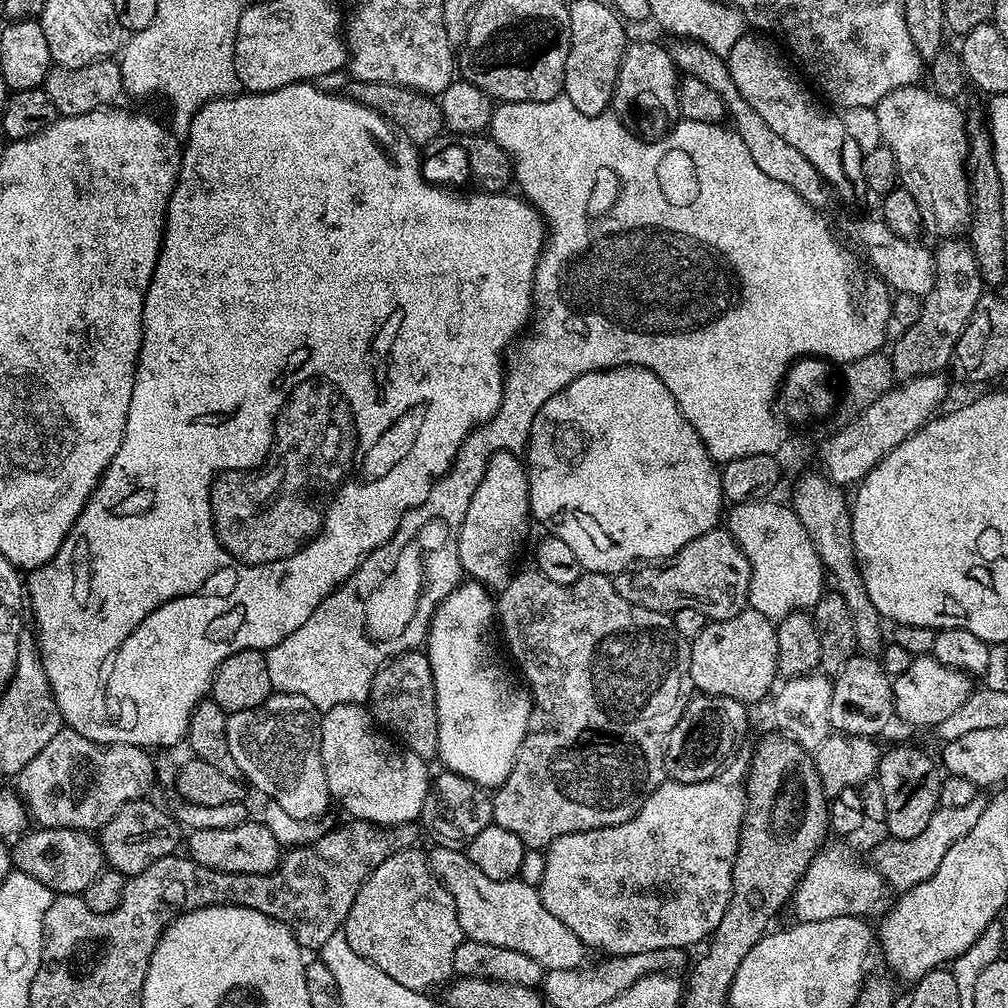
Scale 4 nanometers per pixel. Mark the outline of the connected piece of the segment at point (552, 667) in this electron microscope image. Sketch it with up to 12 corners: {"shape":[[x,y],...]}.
{"shape":[[517,571],[532,713],[492,823],[634,818],[694,695],[669,613]]}

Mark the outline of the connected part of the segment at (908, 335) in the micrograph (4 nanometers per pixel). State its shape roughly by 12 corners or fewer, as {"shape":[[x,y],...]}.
{"shape":[[971,244],[934,248],[920,320],[895,337],[900,382],[951,365],[986,292]]}

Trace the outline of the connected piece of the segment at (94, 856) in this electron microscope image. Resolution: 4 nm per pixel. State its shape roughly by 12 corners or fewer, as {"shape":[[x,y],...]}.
{"shape":[[33,827],[11,845],[15,871],[61,896],[106,868],[99,839]]}

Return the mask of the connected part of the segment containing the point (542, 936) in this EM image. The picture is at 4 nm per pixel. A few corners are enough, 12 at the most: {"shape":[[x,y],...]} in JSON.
{"shape":[[456,846],[428,867],[467,939],[581,967],[584,945],[519,878],[486,878]]}

